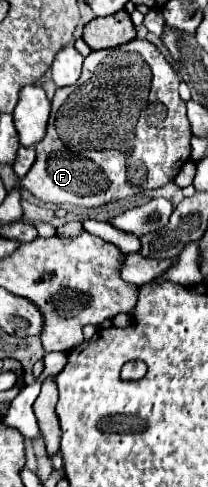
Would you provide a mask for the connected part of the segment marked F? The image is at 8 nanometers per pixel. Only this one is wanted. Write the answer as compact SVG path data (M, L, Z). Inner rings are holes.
M132 39L114 49L92 51L84 59L80 79L70 87L56 89L48 133L36 145L36 163L20 181L20 187L44 203L100 207L174 181L180 167L190 159L192 137L186 103L178 95L178 83L178 73L150 41Z

